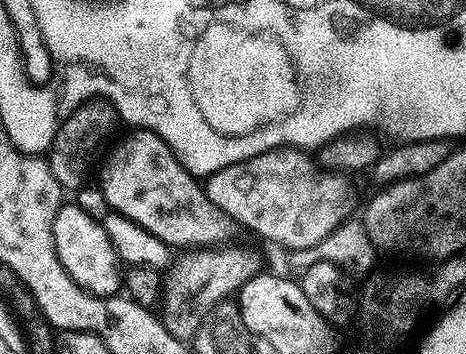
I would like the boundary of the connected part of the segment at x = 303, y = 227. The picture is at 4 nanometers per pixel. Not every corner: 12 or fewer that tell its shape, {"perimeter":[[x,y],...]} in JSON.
{"perimeter":[[301,148],[230,165],[230,216],[286,251],[349,216]]}

